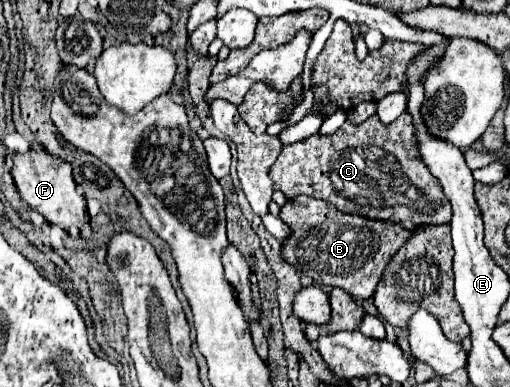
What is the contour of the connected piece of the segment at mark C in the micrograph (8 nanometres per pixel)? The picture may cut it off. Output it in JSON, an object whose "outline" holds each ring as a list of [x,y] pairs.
{"outline":[[[408,112],[398,116],[392,124],[380,124],[380,118],[376,114],[364,120],[360,126],[346,120],[330,136],[312,134],[308,136],[308,140],[284,146],[268,174],[272,176],[274,190],[282,192],[288,200],[306,194],[318,200],[326,200],[346,214],[360,214],[374,220],[402,222],[406,228],[416,228],[422,224],[448,224],[452,216],[448,198],[444,196],[438,180],[430,174],[430,170],[424,166],[418,154],[412,116],[408,116]]]}

